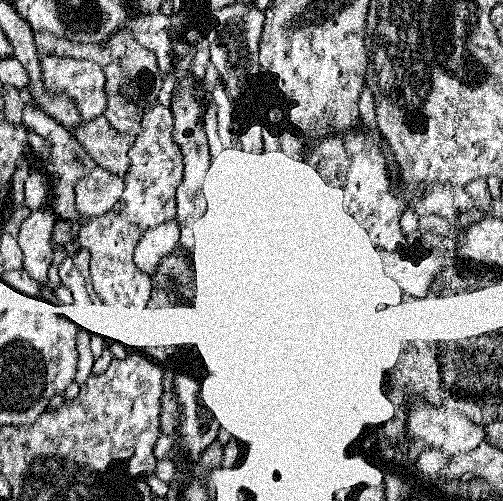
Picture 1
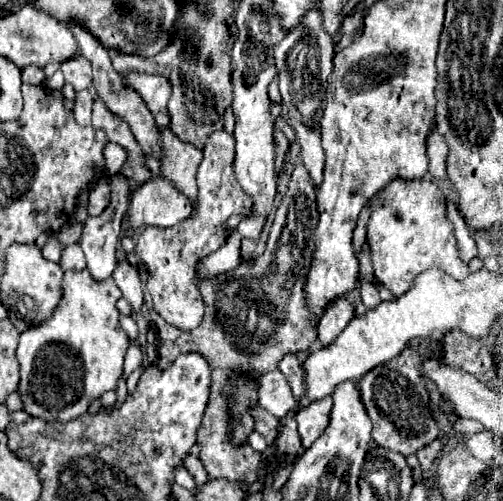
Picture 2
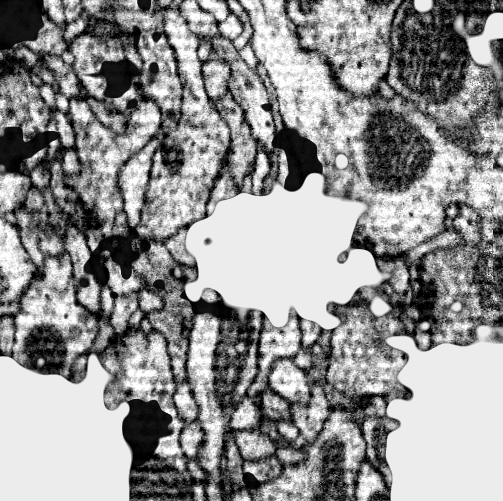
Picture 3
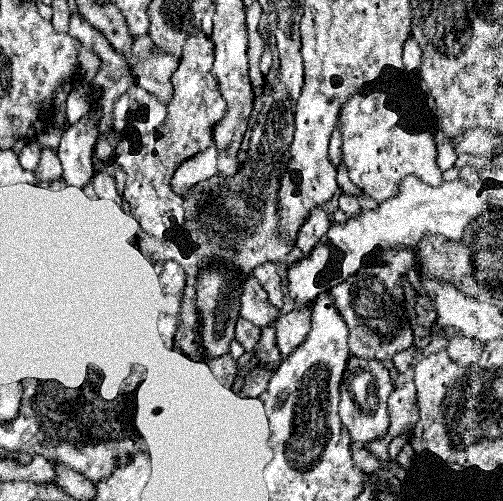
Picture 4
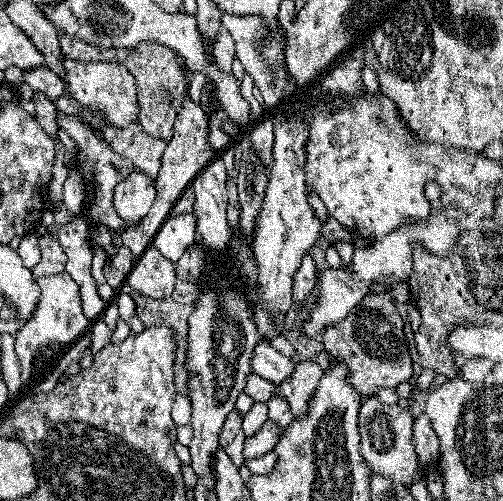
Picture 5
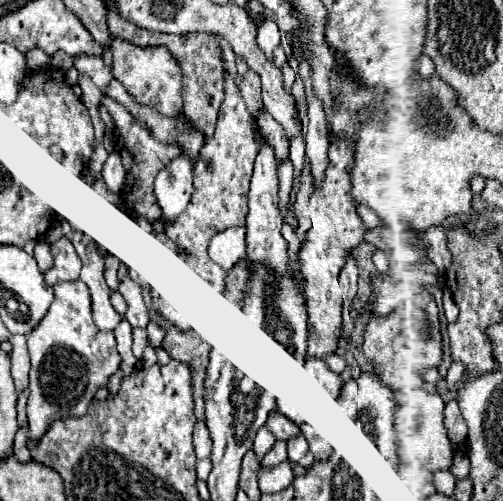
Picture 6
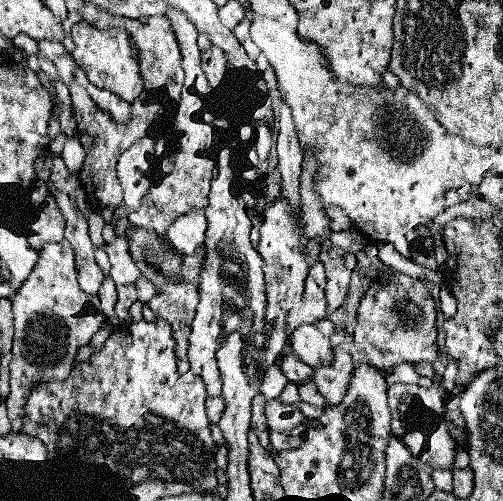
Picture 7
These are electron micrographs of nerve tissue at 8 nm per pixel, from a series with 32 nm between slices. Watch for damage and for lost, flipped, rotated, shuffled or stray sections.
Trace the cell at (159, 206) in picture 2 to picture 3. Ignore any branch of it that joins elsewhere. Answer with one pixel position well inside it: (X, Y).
(133, 179)

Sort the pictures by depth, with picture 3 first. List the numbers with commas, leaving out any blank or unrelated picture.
3, 7, 6, 5, 1, 4, 2

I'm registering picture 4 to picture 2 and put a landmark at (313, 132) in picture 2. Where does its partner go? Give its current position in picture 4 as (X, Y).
(292, 37)

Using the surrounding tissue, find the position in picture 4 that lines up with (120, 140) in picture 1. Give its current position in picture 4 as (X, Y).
(162, 64)

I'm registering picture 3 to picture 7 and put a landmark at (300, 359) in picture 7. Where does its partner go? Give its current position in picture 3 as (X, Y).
(275, 390)

